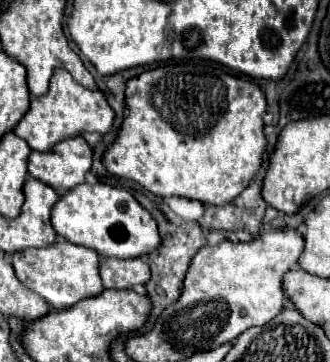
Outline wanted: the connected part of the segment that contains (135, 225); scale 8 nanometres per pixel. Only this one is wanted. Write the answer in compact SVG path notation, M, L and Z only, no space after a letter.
M106 183L78 185L60 197L52 209L52 225L56 233L74 245L82 245L100 253L100 257L138 259L160 249L162 237L154 217L134 199L132 193Z

